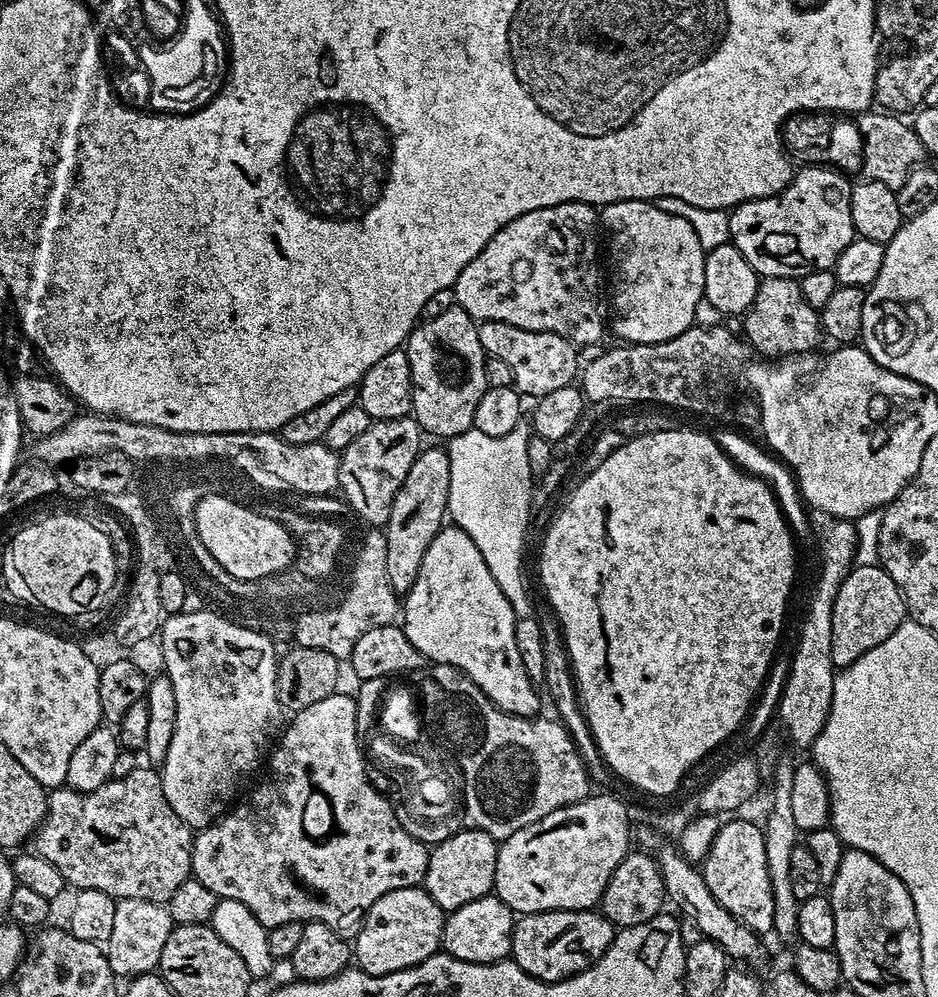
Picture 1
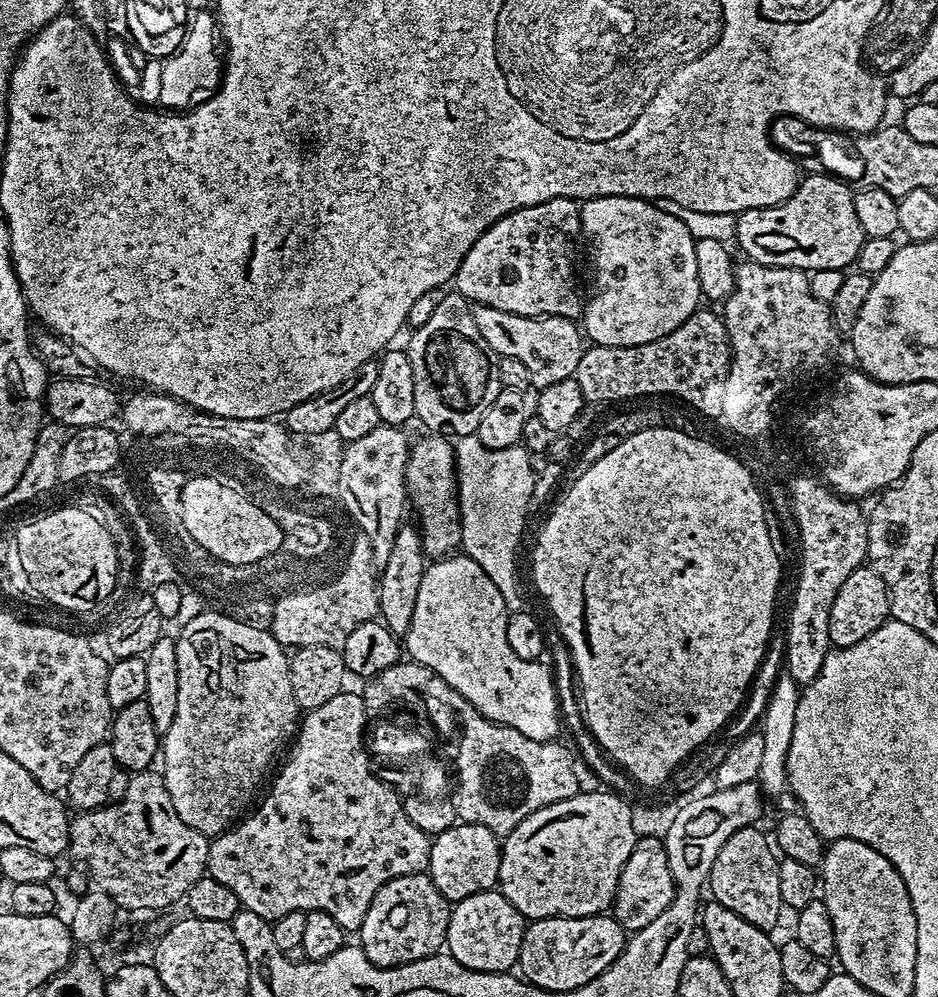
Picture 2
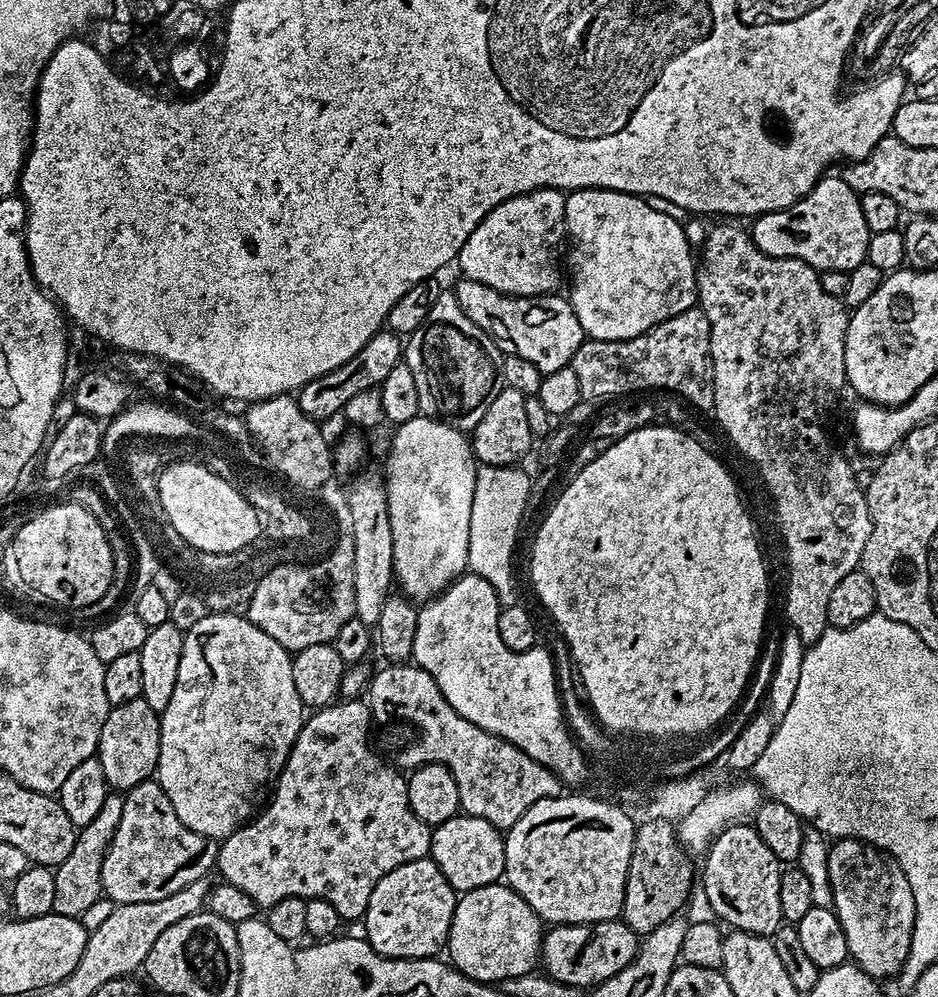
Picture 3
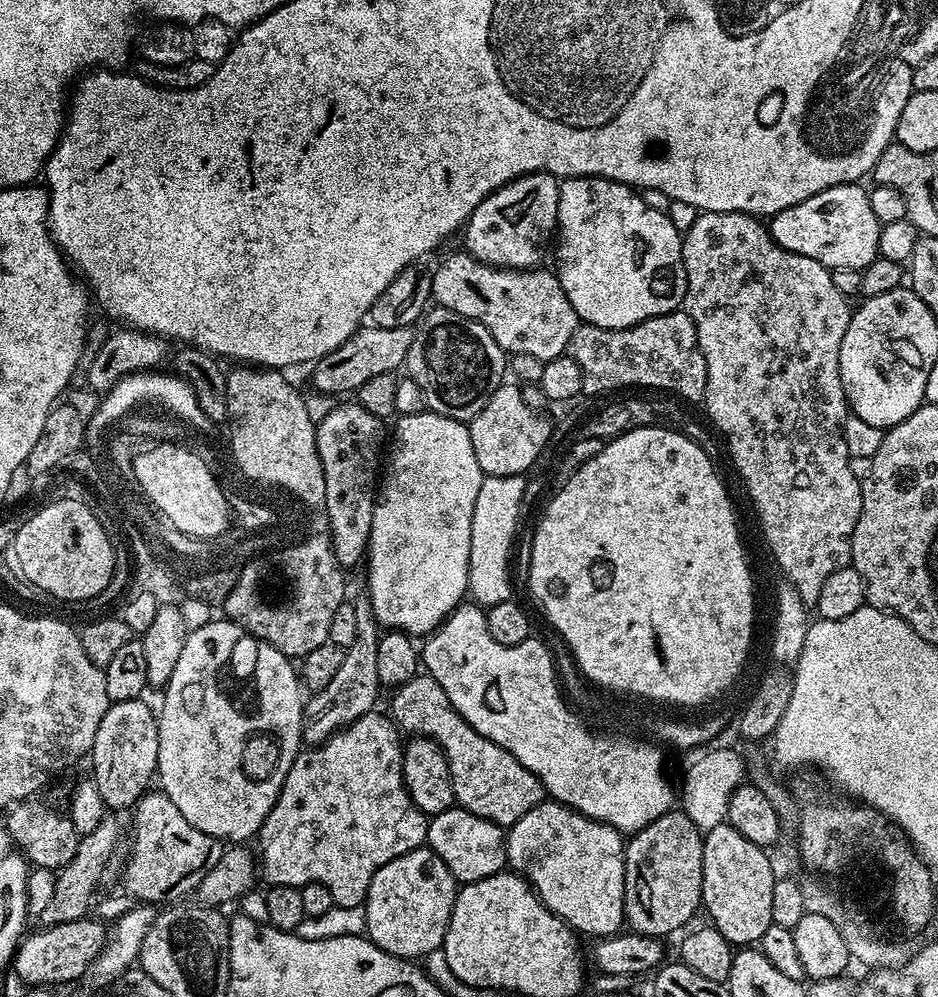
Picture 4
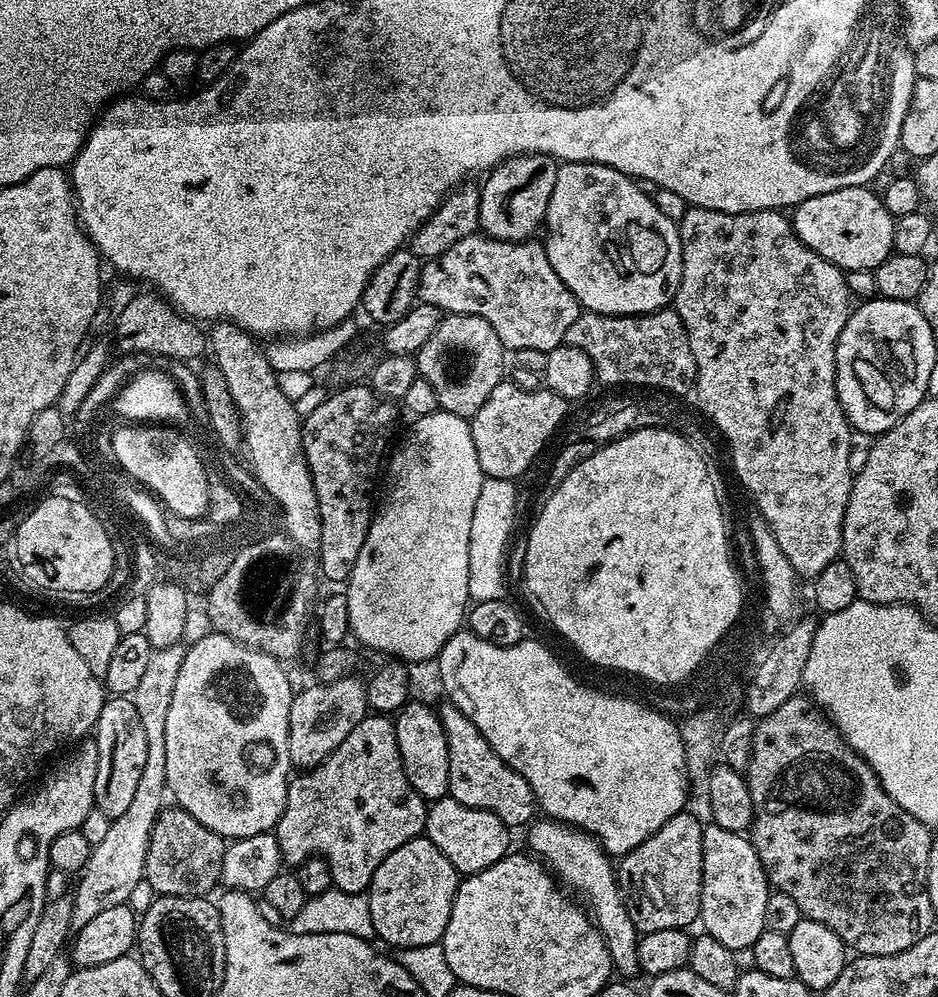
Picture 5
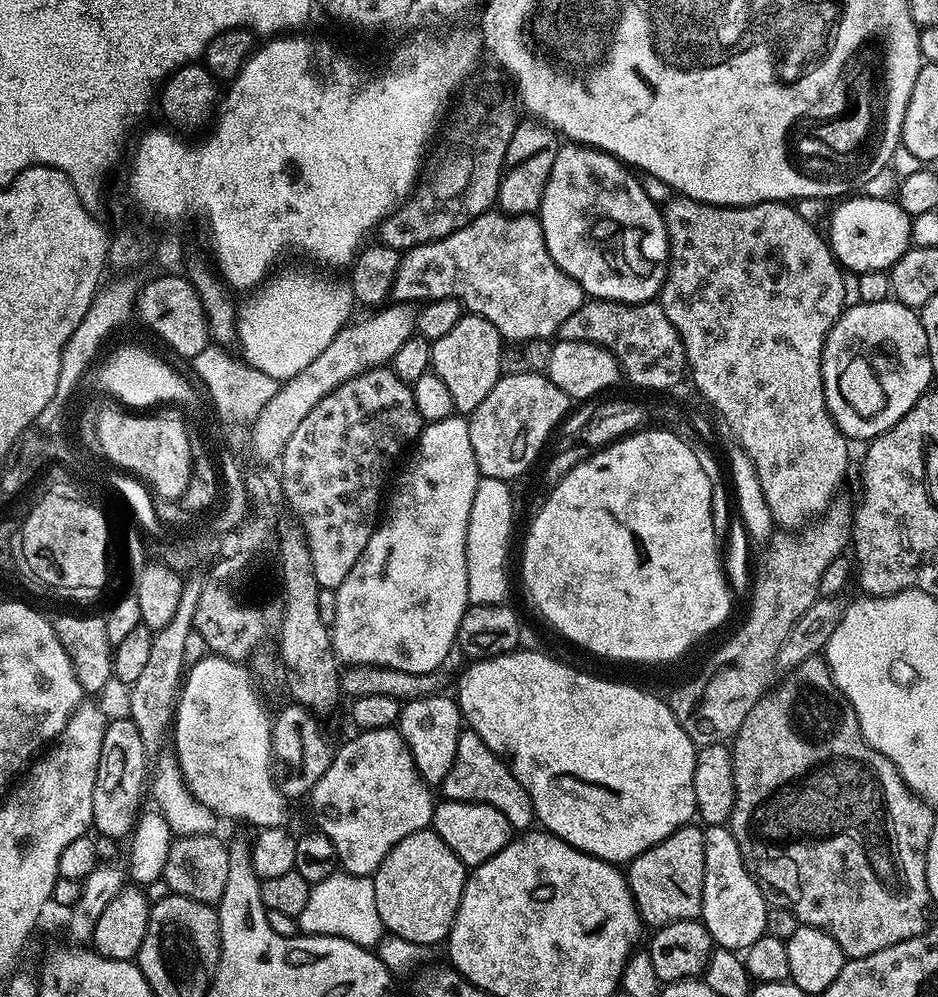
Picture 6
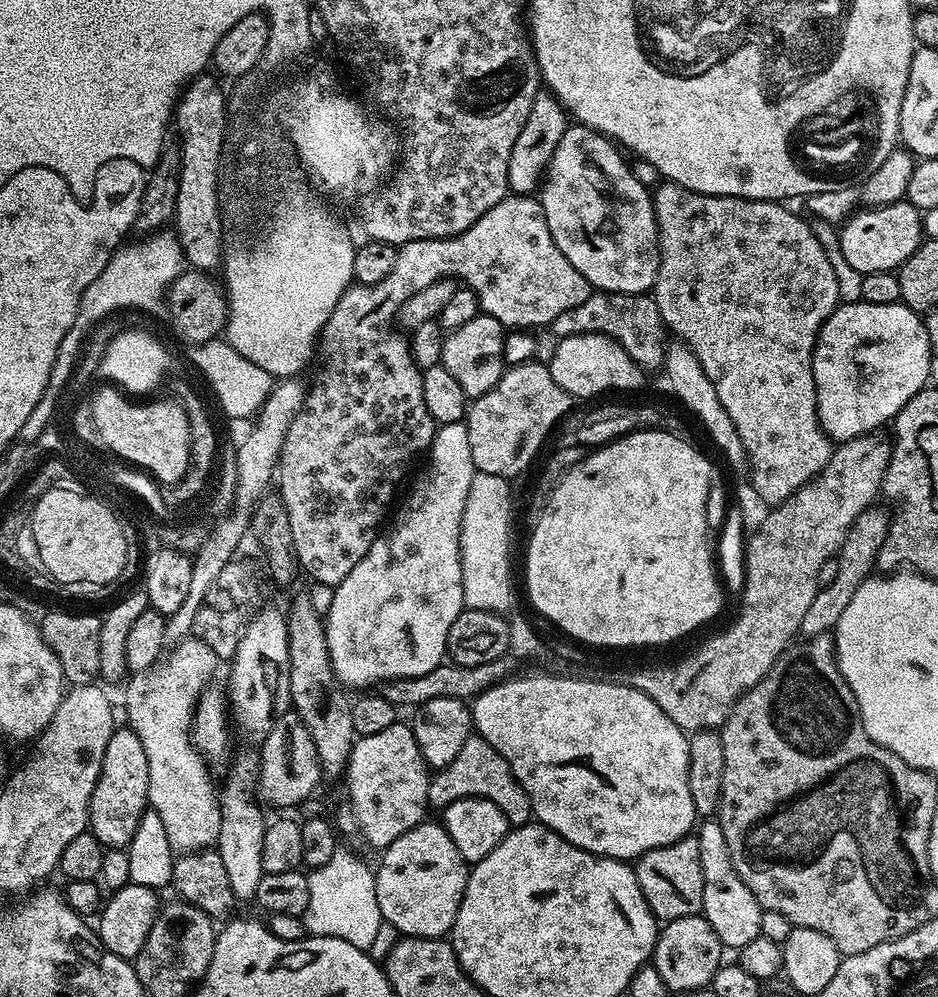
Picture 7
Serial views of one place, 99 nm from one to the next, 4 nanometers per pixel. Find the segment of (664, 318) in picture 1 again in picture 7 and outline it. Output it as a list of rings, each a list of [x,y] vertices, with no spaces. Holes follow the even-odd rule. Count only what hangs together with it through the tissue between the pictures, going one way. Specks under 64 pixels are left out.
[[[573,123],[566,134],[562,134],[554,150],[554,158],[550,158],[538,199],[558,250],[570,258],[570,266],[590,281],[593,289],[626,294],[647,293],[655,285],[660,265],[656,215],[649,189],[634,178],[629,161],[623,160],[619,151],[621,149],[607,136],[593,128],[585,128],[583,124]]]

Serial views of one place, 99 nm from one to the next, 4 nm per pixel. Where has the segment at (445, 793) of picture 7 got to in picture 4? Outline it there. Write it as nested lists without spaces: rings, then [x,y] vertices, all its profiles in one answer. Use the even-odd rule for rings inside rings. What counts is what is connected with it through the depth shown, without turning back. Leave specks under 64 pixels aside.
[[[418,674],[405,684],[399,684],[391,693],[392,712],[390,719],[401,733],[413,737],[427,736],[444,752],[444,757],[452,779],[452,795],[459,807],[470,810],[470,814],[478,814],[478,818],[486,818],[507,830],[511,828],[522,814],[534,810],[534,806],[545,803],[546,793],[542,782],[514,754],[502,750],[490,738],[478,734],[474,726],[470,726],[454,710],[450,698],[446,698],[446,690],[438,686],[438,682],[430,675]]]

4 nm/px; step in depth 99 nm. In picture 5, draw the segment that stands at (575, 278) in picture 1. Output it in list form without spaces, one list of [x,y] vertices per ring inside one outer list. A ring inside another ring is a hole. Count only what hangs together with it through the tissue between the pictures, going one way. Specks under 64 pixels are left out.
[[[529,152],[527,154],[517,154],[511,156],[508,160],[503,160],[502,163],[497,164],[491,172],[487,173],[486,179],[488,180],[484,184],[484,188],[479,189],[480,193],[480,211],[478,213],[480,217],[479,231],[485,236],[492,236],[496,240],[531,240],[537,234],[536,231],[541,231],[542,225],[547,221],[548,218],[548,207],[550,206],[550,194],[554,194],[554,181],[558,179],[558,170],[560,164],[554,156],[543,156],[541,152]]]

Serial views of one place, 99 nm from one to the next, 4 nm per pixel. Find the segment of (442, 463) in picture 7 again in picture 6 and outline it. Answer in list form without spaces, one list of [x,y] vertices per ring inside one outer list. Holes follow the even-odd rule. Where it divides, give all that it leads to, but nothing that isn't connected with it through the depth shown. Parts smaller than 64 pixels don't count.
[[[453,414],[425,423],[411,449],[412,457],[397,478],[397,488],[387,493],[382,519],[339,588],[337,610],[330,616],[333,649],[348,664],[377,664],[422,675],[435,673],[456,644],[462,614],[470,606],[466,574],[466,530],[470,502],[482,479],[470,446],[470,430],[463,415]]]

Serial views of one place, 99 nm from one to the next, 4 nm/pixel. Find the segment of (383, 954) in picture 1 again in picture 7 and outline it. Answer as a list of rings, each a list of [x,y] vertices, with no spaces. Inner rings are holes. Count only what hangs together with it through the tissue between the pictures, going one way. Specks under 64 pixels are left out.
[[[425,822],[406,830],[402,838],[394,838],[388,848],[383,849],[380,868],[375,869],[378,909],[384,922],[395,926],[401,937],[444,938],[451,933],[456,920],[458,906],[464,897],[468,881],[469,865],[464,863],[458,846],[450,842],[450,834],[443,823]]]

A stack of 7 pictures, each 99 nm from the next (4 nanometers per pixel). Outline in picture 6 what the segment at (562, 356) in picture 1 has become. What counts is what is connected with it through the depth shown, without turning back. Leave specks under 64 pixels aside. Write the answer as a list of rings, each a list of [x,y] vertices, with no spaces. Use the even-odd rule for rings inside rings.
[[[499,210],[483,212],[466,226],[454,230],[446,238],[432,244],[417,244],[400,257],[398,274],[392,287],[397,301],[427,302],[429,300],[456,300],[471,315],[489,320],[505,341],[546,340],[555,337],[562,322],[578,310],[586,299],[580,284],[563,272],[546,250],[546,238],[535,215],[509,216]]]

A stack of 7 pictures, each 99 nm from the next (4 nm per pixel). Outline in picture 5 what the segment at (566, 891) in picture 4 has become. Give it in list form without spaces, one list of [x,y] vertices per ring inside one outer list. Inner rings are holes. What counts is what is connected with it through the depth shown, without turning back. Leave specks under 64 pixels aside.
[[[537,819],[527,832],[528,844],[533,848],[531,851],[543,861],[553,877],[561,885],[569,884],[574,891],[588,896],[587,907],[590,909],[591,919],[597,930],[604,935],[613,969],[619,975],[620,972],[624,976],[637,975],[640,972],[638,960],[640,942],[634,922],[624,905],[624,896],[620,893],[620,881],[613,857],[609,856],[588,833],[562,824],[559,820]]]

